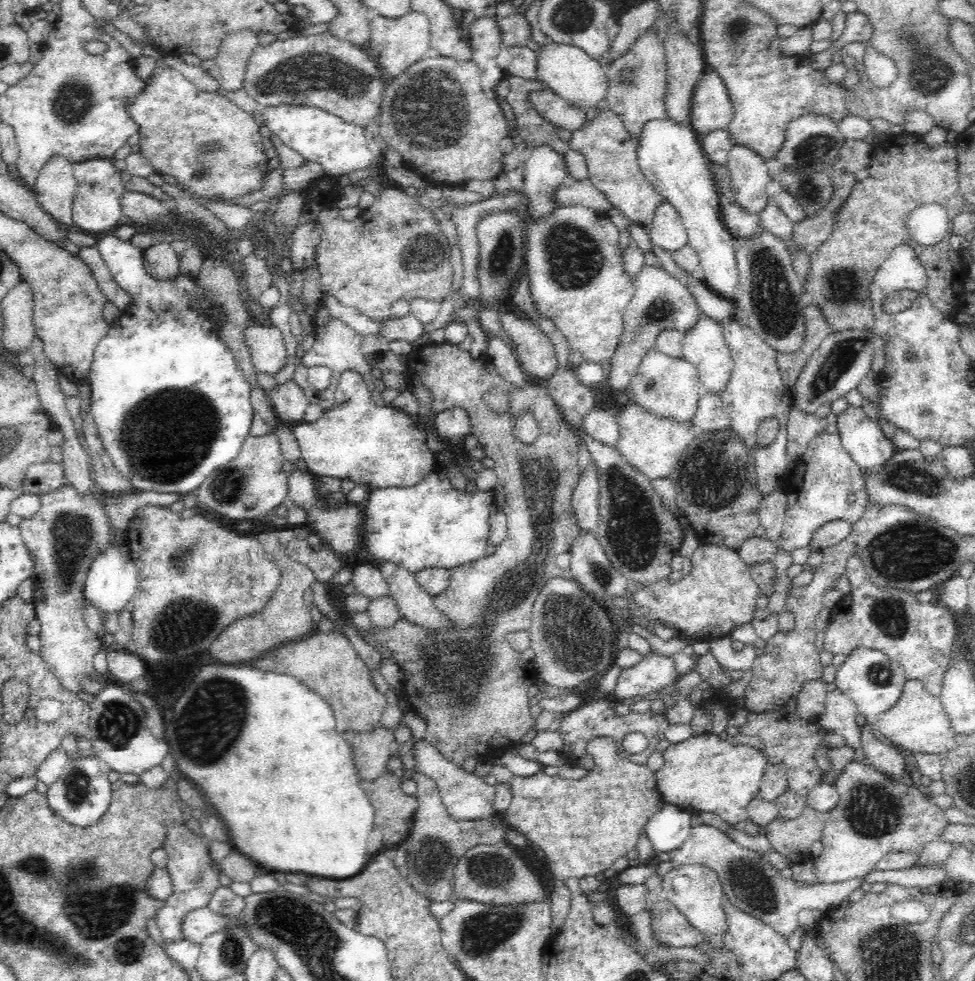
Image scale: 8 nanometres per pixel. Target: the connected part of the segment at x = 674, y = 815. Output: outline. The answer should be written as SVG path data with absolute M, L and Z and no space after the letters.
M666 804L658 816L652 816L646 826L646 834L656 854L670 854L680 850L692 834L690 814L678 810L674 804Z

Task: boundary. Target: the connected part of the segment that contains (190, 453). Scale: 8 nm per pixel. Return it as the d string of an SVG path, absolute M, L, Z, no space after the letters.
M106 234L96 248L118 286L134 296L134 306L110 326L110 332L98 342L94 352L94 366L90 370L92 422L100 432L106 454L114 458L118 472L126 476L138 492L186 496L196 492L216 468L240 456L244 440L250 436L254 412L250 384L238 372L232 352L220 338L222 326L192 306L192 302L214 304L202 294L198 280L182 274L170 282L152 278L144 268L144 250L114 234Z

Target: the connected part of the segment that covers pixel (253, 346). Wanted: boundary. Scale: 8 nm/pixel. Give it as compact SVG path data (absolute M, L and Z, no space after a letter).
M244 326L242 330L242 342L252 356L252 364L258 372L264 374L278 374L288 364L286 344L282 334L272 326Z

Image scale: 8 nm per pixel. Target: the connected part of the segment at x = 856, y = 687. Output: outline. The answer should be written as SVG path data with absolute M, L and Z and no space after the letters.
M856 648L844 664L838 668L836 686L842 694L850 696L858 706L858 712L866 718L866 724L872 724L880 718L882 712L888 712L902 696L906 684L906 670L896 660L890 660L888 654L870 648Z

